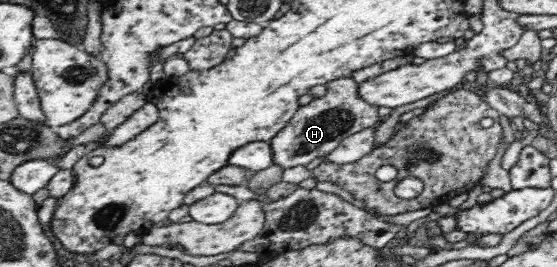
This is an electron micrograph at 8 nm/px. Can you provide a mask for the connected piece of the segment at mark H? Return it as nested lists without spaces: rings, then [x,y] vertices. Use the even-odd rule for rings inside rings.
[[[349,76],[334,78],[334,80],[326,82],[326,94],[323,97],[313,99],[306,105],[300,105],[298,110],[294,113],[294,116],[284,125],[284,128],[269,140],[274,165],[282,169],[306,167],[313,160],[321,156],[328,156],[328,154],[338,148],[338,145],[344,138],[348,138],[348,136],[354,134],[354,132],[358,132],[367,126],[377,126],[382,121],[382,119],[376,115],[378,108],[377,106],[366,104],[361,98],[357,98],[357,84],[358,83]]]

